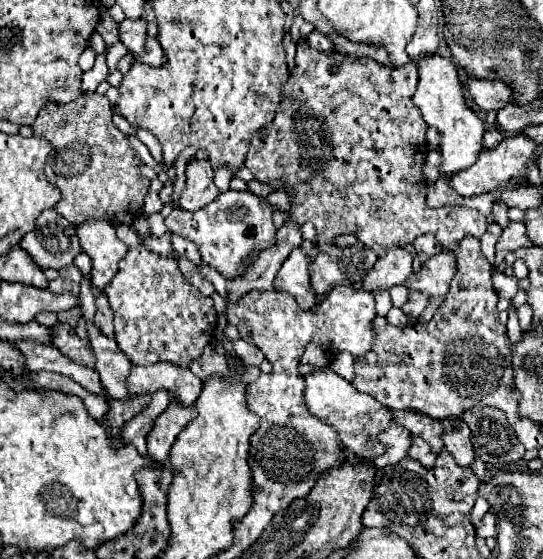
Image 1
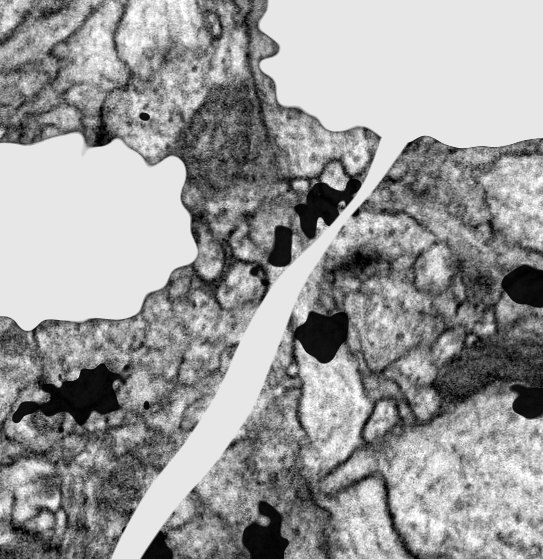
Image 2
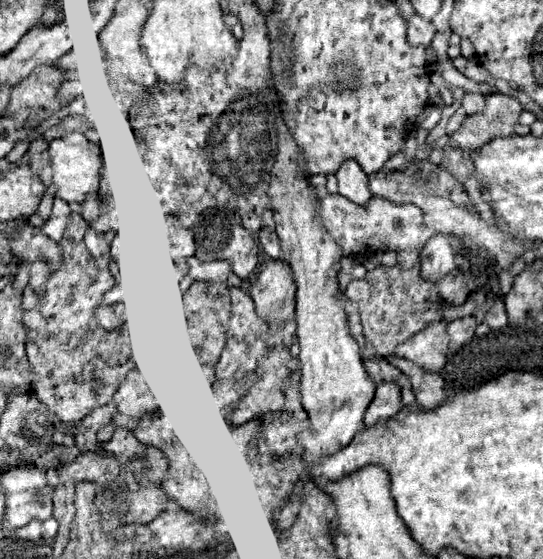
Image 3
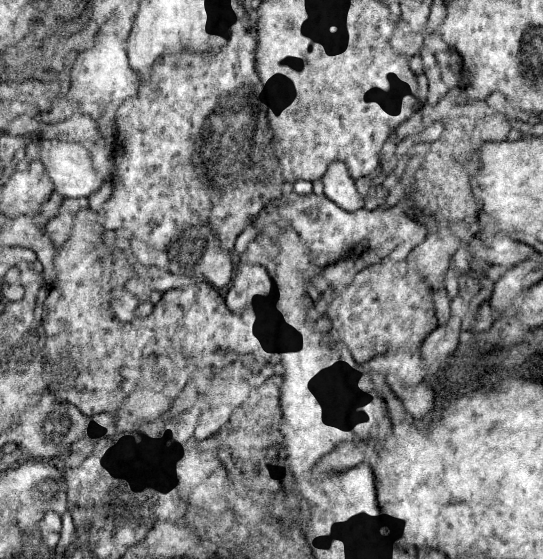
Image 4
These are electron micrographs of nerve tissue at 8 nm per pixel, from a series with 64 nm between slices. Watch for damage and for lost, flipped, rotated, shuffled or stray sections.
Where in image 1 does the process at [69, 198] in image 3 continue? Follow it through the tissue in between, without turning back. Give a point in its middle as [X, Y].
[494, 169]

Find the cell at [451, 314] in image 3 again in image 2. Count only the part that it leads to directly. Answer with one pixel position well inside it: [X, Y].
[467, 316]

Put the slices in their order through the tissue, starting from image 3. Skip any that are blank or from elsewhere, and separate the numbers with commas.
3, 2, 4, 1

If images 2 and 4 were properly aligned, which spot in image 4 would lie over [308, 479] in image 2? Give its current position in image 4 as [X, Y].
[292, 469]

